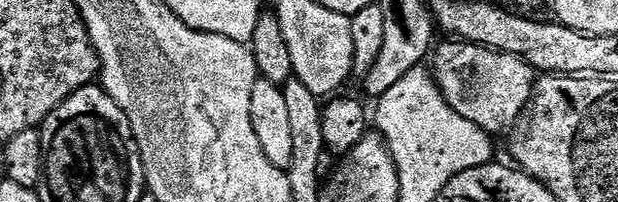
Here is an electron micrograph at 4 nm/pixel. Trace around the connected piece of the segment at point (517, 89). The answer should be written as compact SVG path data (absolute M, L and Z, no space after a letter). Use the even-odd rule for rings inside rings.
M440 41L433 50L433 77L453 112L465 116L465 120L476 122L492 136L498 136L502 130L514 131L533 101L537 71L512 54L489 50L474 42L443 41L447 42ZM463 78L475 78L475 82L463 82Z

